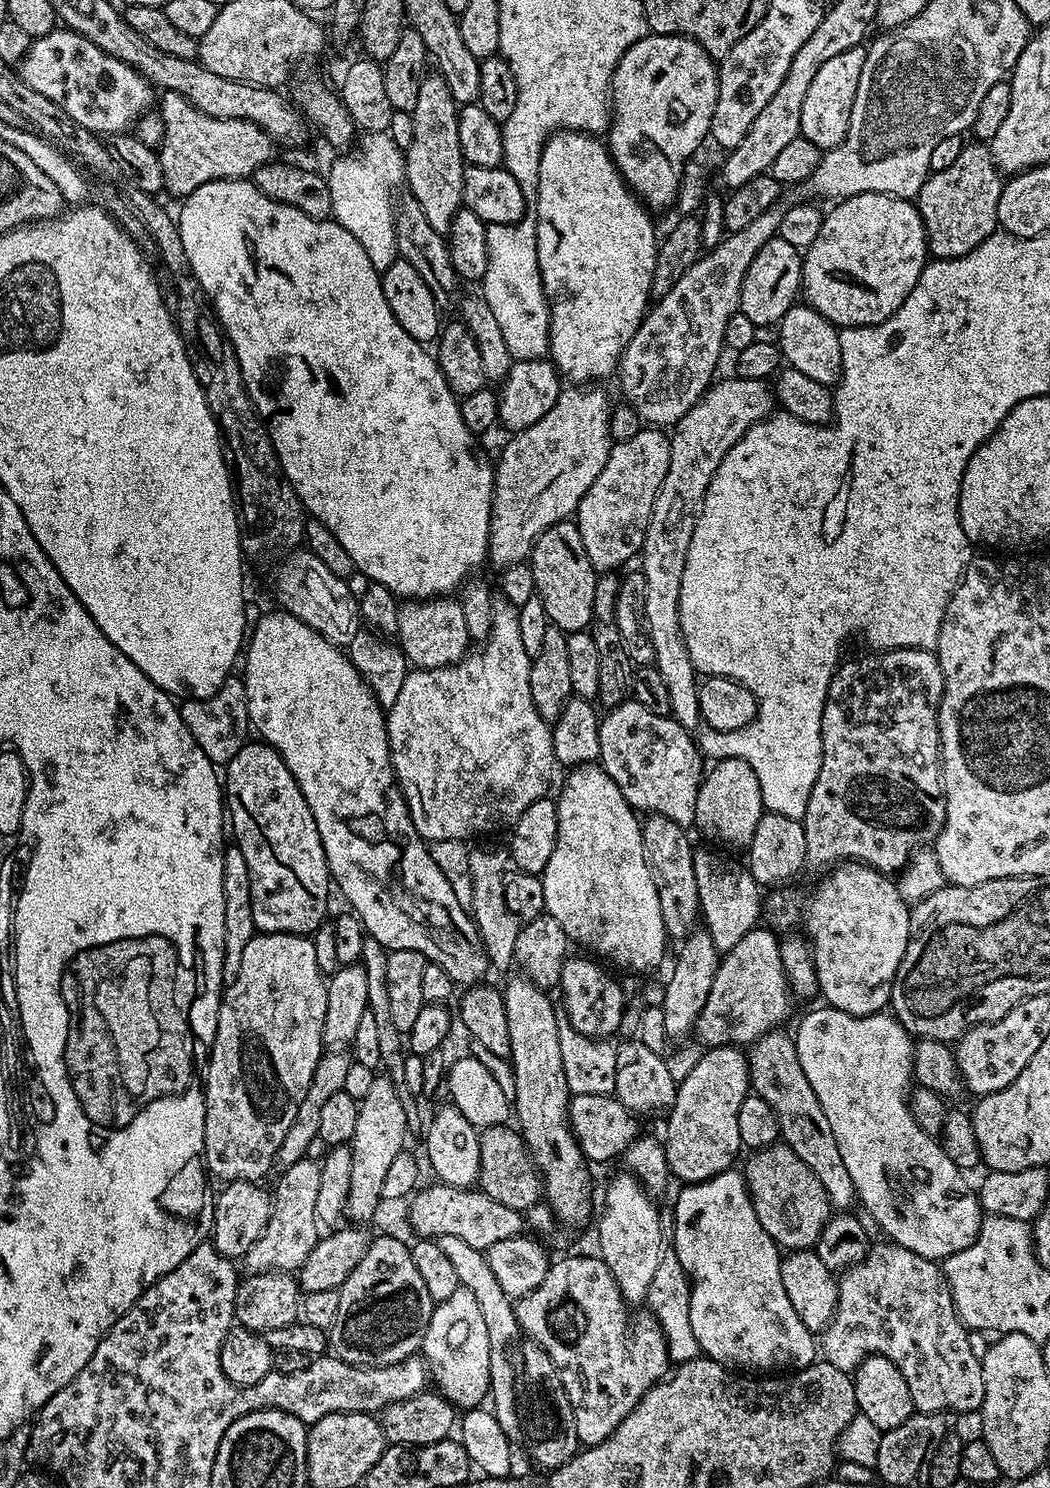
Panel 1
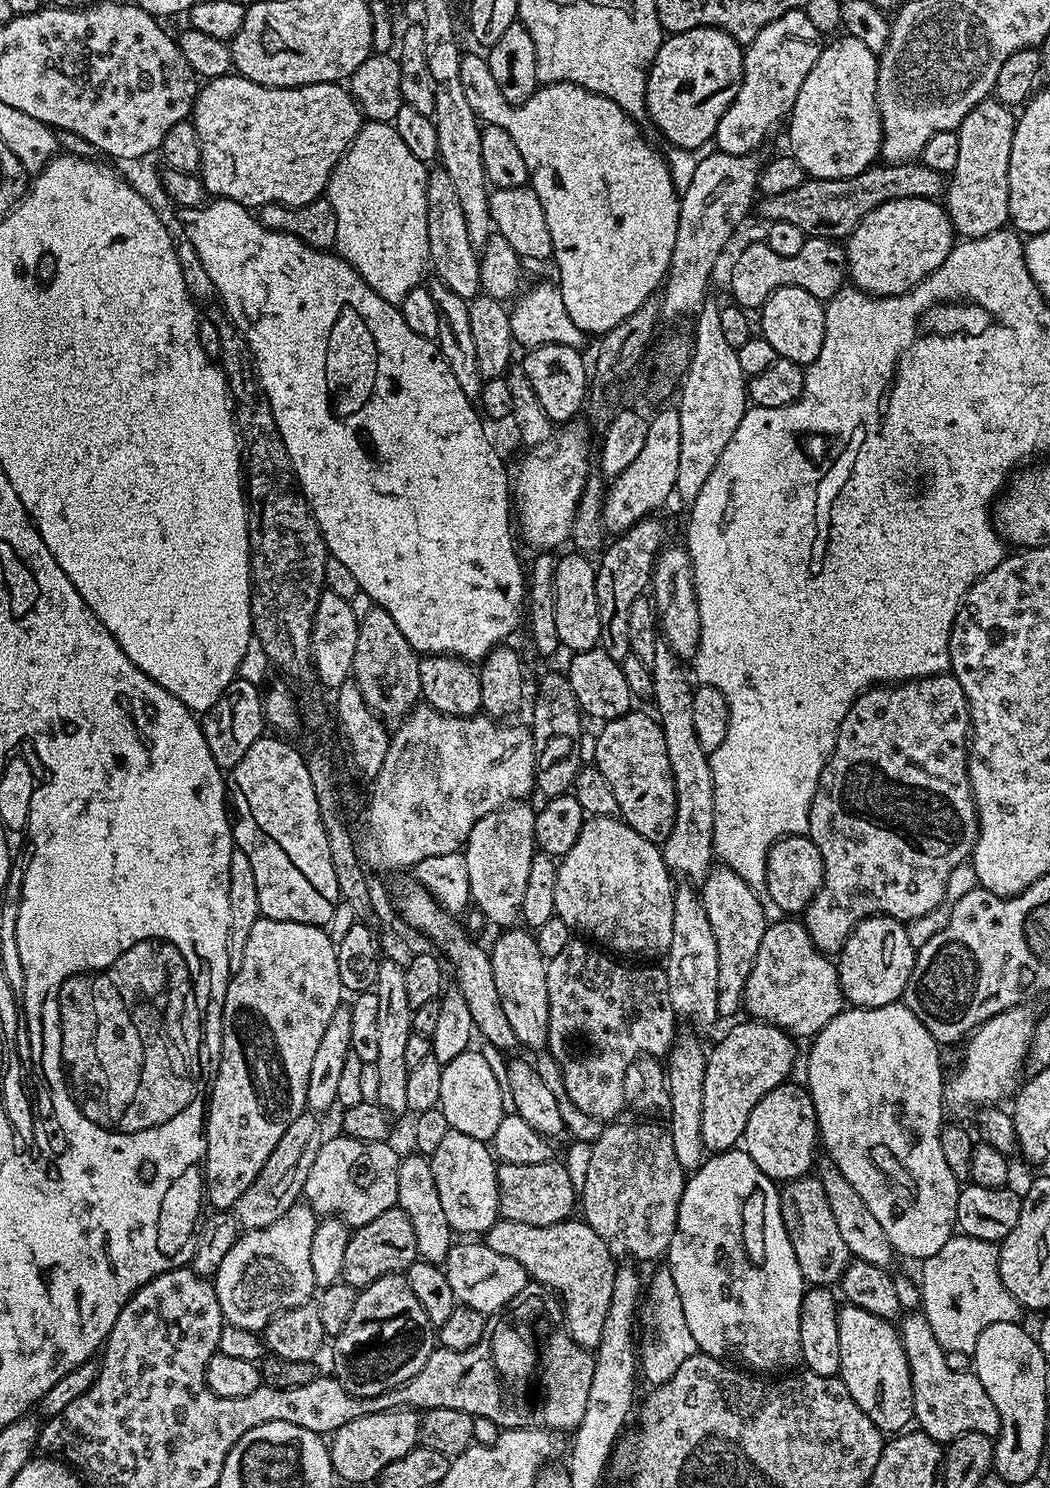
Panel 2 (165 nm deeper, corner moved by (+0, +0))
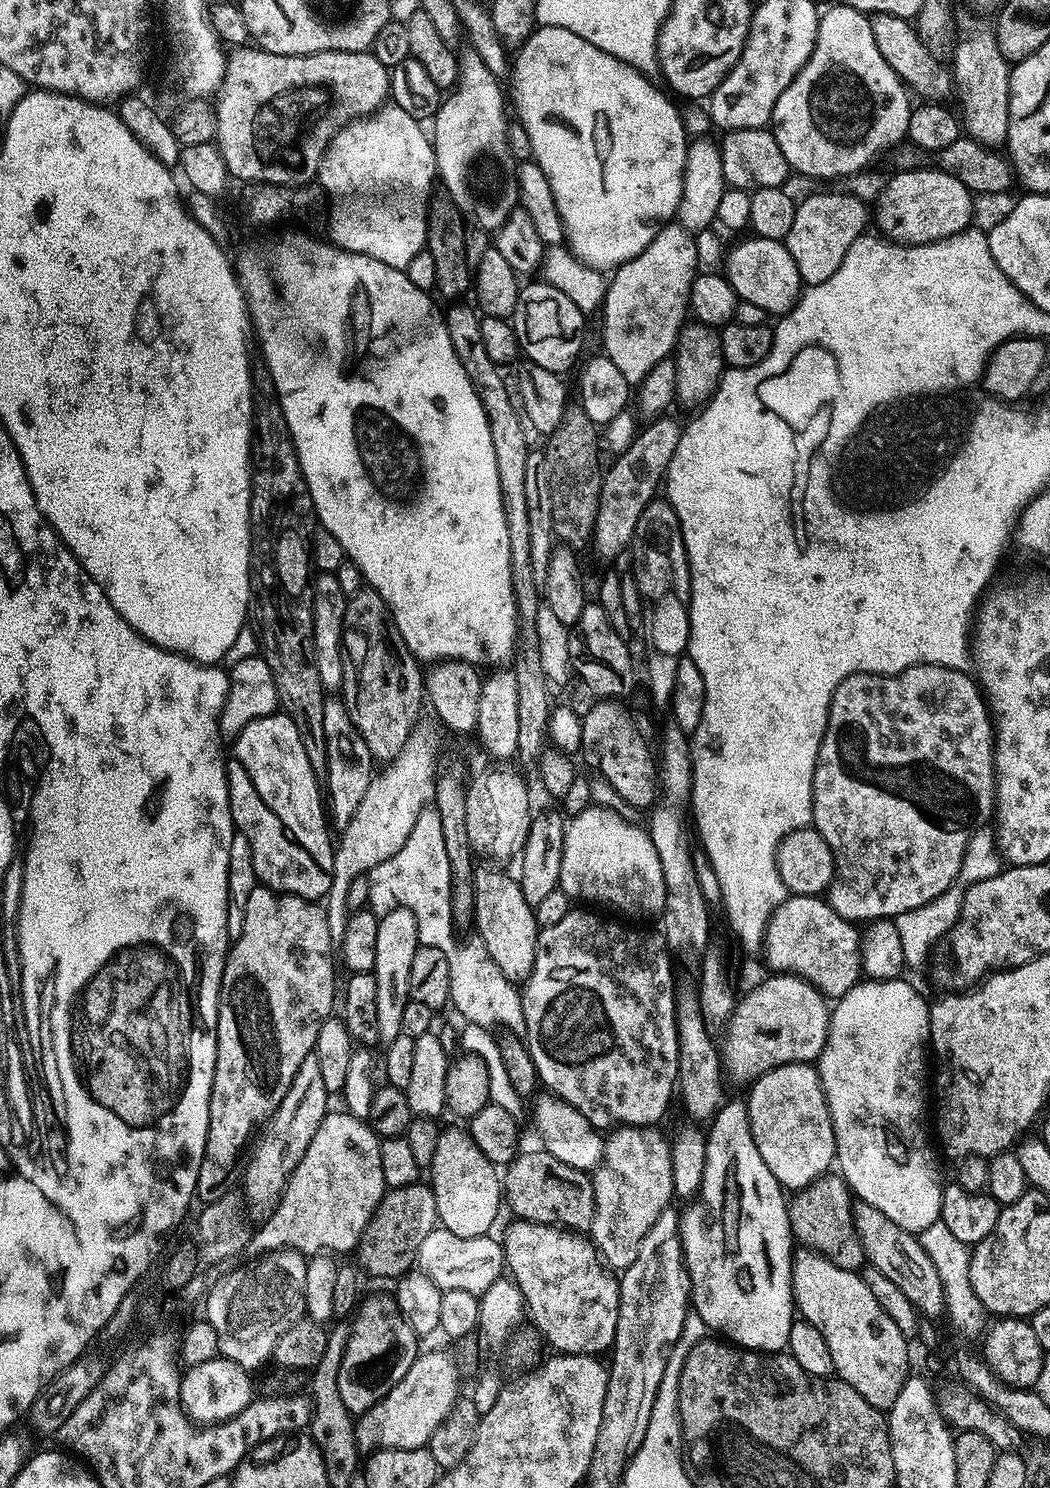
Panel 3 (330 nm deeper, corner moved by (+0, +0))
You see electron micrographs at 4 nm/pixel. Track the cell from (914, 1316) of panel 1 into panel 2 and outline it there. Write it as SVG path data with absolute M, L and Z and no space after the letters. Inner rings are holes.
M922 1314L908 1316L904 1321L899 1321L898 1331L906 1350L906 1362L910 1366L914 1420L919 1431L925 1432L942 1446L967 1432L986 1434L993 1438L999 1436L1000 1419L994 1402L990 1402L990 1394L986 1394L982 1382L978 1382L975 1371L959 1372L944 1361L945 1350L938 1338L934 1338L934 1330L930 1330L928 1319Z

